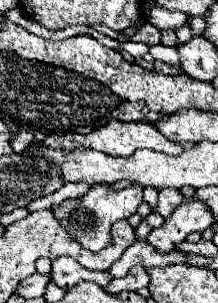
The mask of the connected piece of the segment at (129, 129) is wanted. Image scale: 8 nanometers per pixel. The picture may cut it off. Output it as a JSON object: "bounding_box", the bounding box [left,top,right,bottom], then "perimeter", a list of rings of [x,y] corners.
{"bounding_box":[55,120,183,156],"perimeter":[[[111,120],[87,136],[63,134],[63,136],[55,138],[55,146],[57,148],[69,148],[69,150],[71,148],[89,148],[89,150],[99,150],[99,152],[109,154],[109,156],[131,156],[135,150],[141,150],[141,148],[149,148],[149,150],[165,152],[165,154],[173,154],[173,156],[183,152],[181,144],[167,140],[153,124],[149,124],[149,122],[121,122],[121,120]]]}

